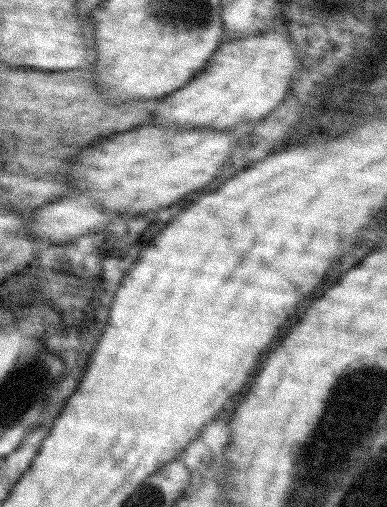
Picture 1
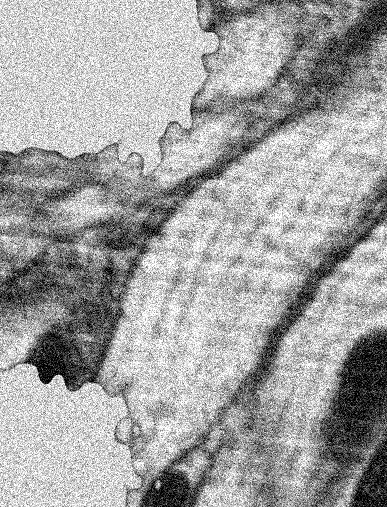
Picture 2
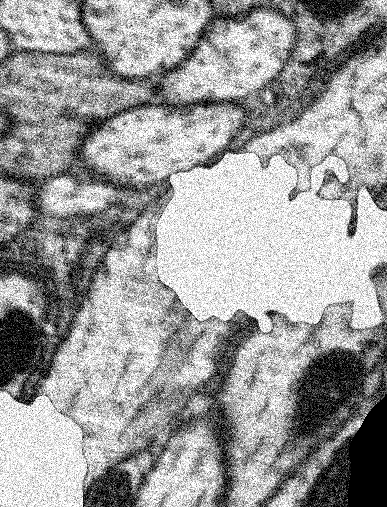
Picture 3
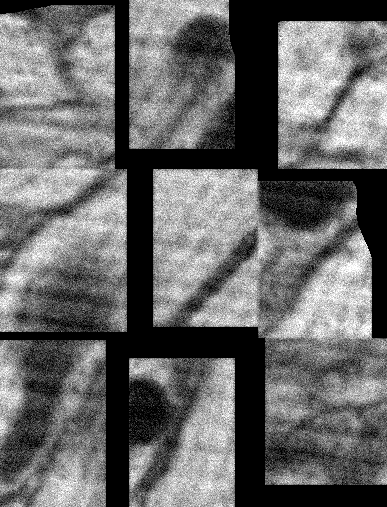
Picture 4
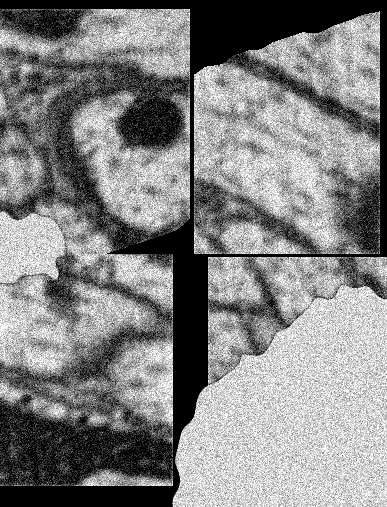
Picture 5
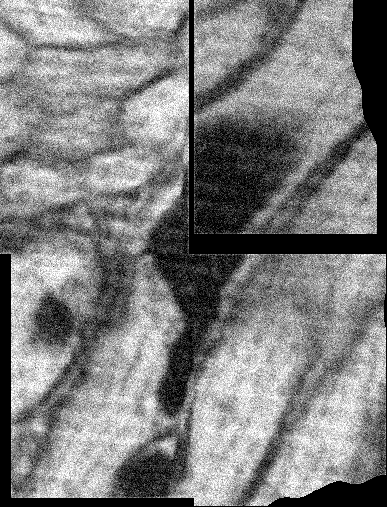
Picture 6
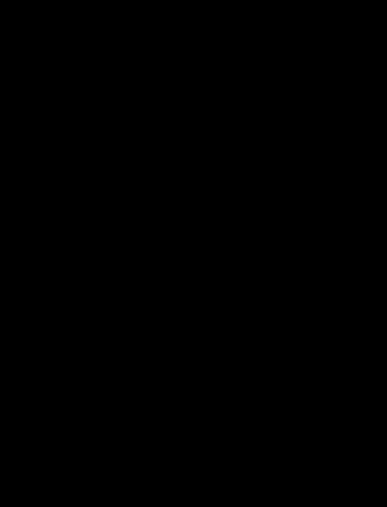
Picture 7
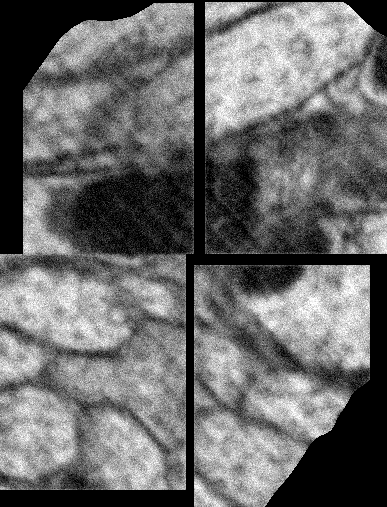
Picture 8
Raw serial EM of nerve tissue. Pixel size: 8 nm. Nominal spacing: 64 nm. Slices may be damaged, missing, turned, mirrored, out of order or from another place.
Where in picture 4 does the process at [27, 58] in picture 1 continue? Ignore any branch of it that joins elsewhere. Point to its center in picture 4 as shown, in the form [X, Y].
[19, 56]

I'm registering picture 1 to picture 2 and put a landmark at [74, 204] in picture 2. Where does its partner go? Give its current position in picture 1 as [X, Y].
[71, 210]

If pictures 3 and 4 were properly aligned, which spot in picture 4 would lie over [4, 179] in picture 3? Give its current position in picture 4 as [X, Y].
[273, 380]

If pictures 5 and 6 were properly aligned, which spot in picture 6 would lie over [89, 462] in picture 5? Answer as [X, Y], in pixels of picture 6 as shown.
[193, 315]

